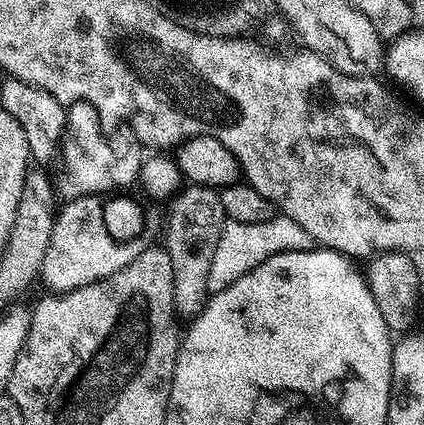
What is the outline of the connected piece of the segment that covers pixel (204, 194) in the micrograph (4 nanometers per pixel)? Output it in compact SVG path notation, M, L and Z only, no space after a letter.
M187 185L185 188L179 190L173 198L169 199L168 206L170 206L170 211L167 209L164 214L164 248L168 252L168 260L172 260L172 296L174 297L174 306L178 310L179 315L186 316L187 314L187 316L193 316L199 314L203 306L206 305L208 297L208 268L212 268L212 256L216 253L216 244L220 244L220 232L226 227L228 219L224 212L222 195L213 186Z

